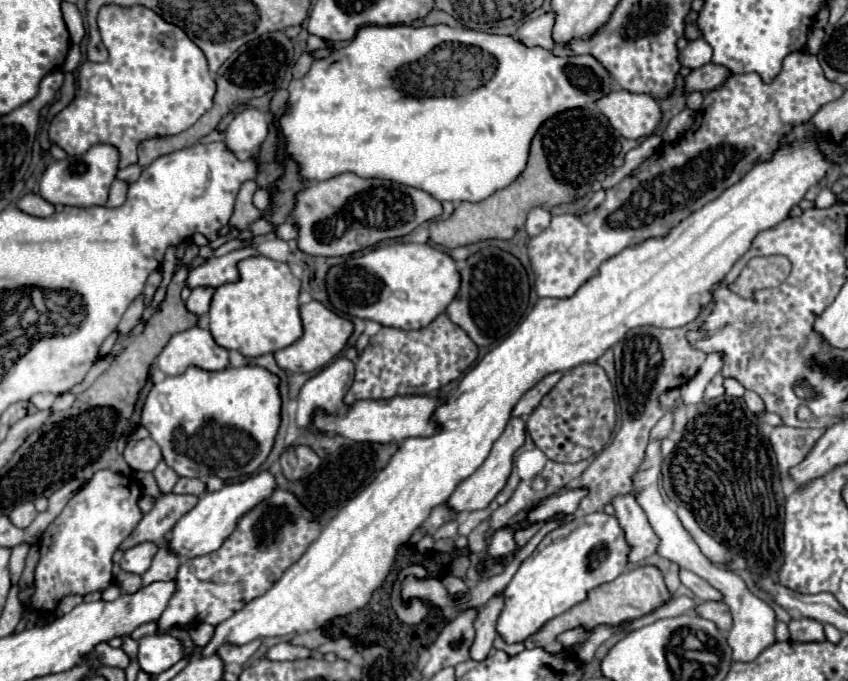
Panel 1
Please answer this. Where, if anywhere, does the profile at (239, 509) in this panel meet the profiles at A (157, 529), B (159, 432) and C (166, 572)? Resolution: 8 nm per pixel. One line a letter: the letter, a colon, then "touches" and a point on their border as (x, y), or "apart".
A: touches (181, 516)
B: touches (242, 478)
C: touches (170, 552)

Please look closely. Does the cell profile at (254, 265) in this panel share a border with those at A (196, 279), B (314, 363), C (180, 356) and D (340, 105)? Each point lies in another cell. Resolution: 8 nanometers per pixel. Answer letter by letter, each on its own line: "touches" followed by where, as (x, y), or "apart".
A: touches (238, 271)
B: touches (299, 337)
C: touches (216, 342)
D: apart

